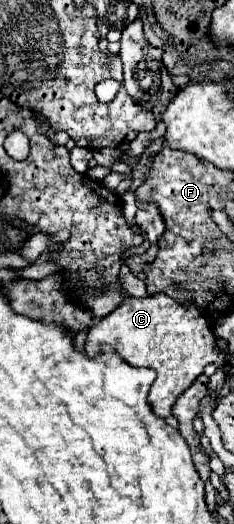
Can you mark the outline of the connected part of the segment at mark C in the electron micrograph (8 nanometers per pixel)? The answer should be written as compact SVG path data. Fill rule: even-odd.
M152 294L146 298L126 296L114 312L104 316L88 330L86 356L98 356L102 344L108 344L130 366L146 366L156 370L156 380L148 392L148 404L154 416L168 418L176 398L190 388L208 364L218 360L218 346L204 316L196 308L188 308L168 294Z

